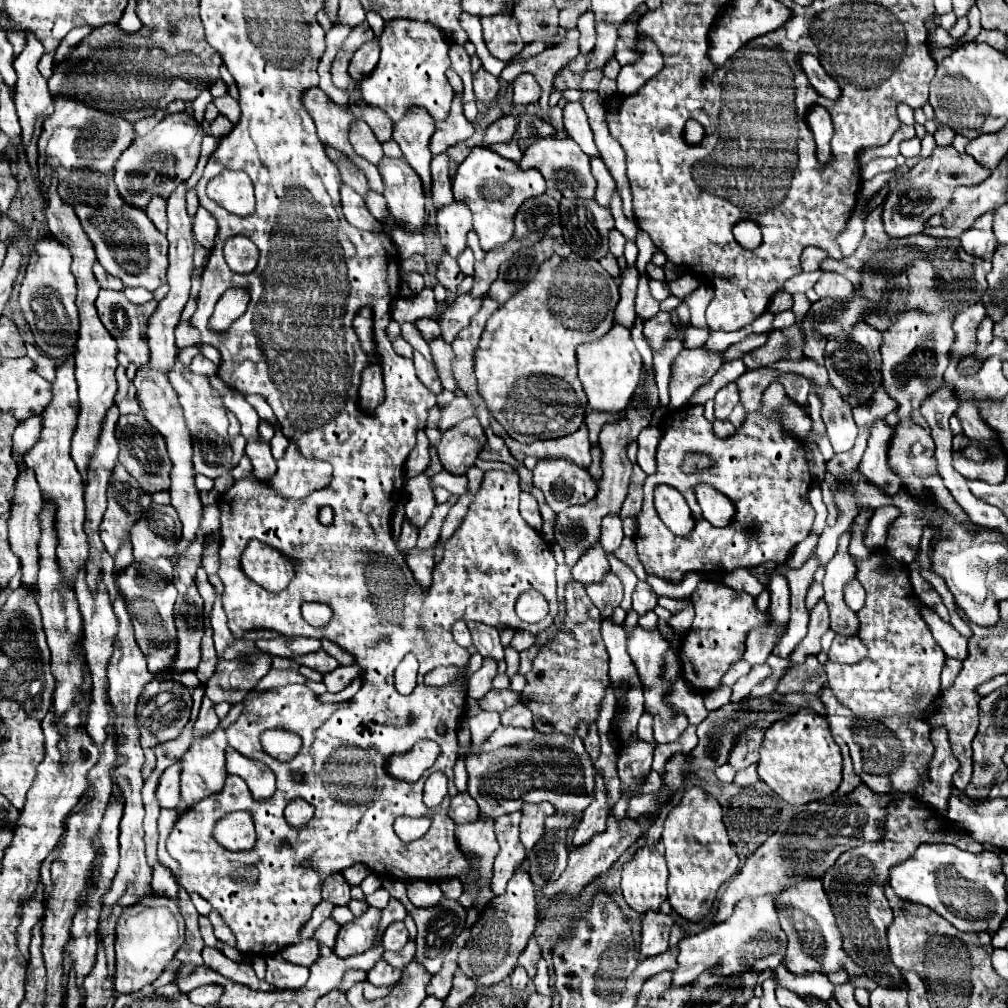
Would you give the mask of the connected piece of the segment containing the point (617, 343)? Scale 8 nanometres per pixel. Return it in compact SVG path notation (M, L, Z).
M615 324L607 336L579 344L577 348L579 362L579 380L589 400L589 408L597 412L623 412L631 400L631 394L639 382L641 356L631 340L631 332L621 324Z

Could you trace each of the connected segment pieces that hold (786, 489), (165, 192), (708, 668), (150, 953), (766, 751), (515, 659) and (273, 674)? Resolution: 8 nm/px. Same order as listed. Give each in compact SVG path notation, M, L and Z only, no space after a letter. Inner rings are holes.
M688 406L687 410L673 414L673 418L669 420L669 426L665 426L663 438L661 438L659 448L657 448L657 474L647 478L645 486L643 486L645 504L643 504L641 512L637 514L637 532L635 532L639 560L643 562L648 575L659 576L659 578L675 582L675 584L687 572L753 568L753 566L759 566L767 560L785 562L789 558L791 550L803 538L809 536L811 526L813 526L813 518L815 518L815 510L809 502L809 490L805 490L805 492L803 490L791 490L791 486L801 486L801 484L811 484L809 466L807 466L807 460L805 460L805 448L799 440L791 438L775 418L753 412L753 414L747 416L745 424L741 428L737 428L737 432L733 436L721 440L721 438L715 436L711 422L705 418L704 406ZM691 450L693 452L705 452L715 460L711 474L679 474L679 464L681 464L683 456ZM699 482L713 486L715 490L719 490L721 494L725 494L733 502L737 512L735 512L735 518L729 526L715 528L707 520L703 520L703 516L697 508L697 498L695 498L695 486ZM661 484L667 484L667 486L681 490L683 498L687 500L687 504L695 512L695 528L689 536L675 536L671 530L667 530L667 526L657 516L655 504L653 504L653 490Z
M187 112L169 114L149 134L137 136L115 164L113 180L121 198L137 208L145 208L151 196L167 198L179 182L185 182L193 174L199 160L203 136L203 126ZM123 176L137 176L139 182L123 182Z
M701 580L697 590L691 594L691 602L695 606L695 620L691 632L685 634L679 648L681 676L691 684L695 692L703 694L721 684L721 678L729 666L743 658L747 634L767 624L769 616L755 606L755 598L743 592L735 592L723 582Z
M155 898L153 906L137 904L131 908L123 908L117 918L115 928L115 952L117 952L117 976L115 990L117 994L131 994L151 984L165 966L173 960L175 952L181 948L185 940L185 922L177 908L177 900L171 898Z
M799 710L789 720L775 722L763 738L759 778L787 804L799 806L831 796L841 782L841 750L835 744L829 724L813 710Z
M511 646L505 648L505 662L507 662L507 674L515 676L517 668L519 668L519 652L513 650Z
M269 670L269 674L259 682L259 686L285 686L285 684L305 684L305 676L297 670Z

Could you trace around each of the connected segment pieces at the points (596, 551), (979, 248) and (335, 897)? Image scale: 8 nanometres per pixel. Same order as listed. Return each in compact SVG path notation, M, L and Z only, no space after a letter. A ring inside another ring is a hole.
M599 544L589 548L571 570L573 580L581 582L585 586L601 582L607 572L609 572L609 562L607 562L607 556Z
M993 210L983 214L983 218L975 220L975 226L971 226L971 230L967 230L961 236L961 246L967 254L971 256L979 256L979 258L993 258L999 242L995 242L995 234L991 230L993 226Z
M335 874L335 876L331 876L331 878L325 880L325 884L323 884L323 896L333 906L347 906L349 900L351 900L349 884L345 882L345 878L341 874Z

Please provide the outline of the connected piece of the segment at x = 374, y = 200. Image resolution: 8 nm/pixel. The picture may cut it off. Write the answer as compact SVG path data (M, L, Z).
M369 190L367 198L365 198L365 204L367 204L367 210L369 210L377 220L379 220L381 214L385 214L385 210L387 210L387 204L385 204L383 196L377 194L375 190Z

